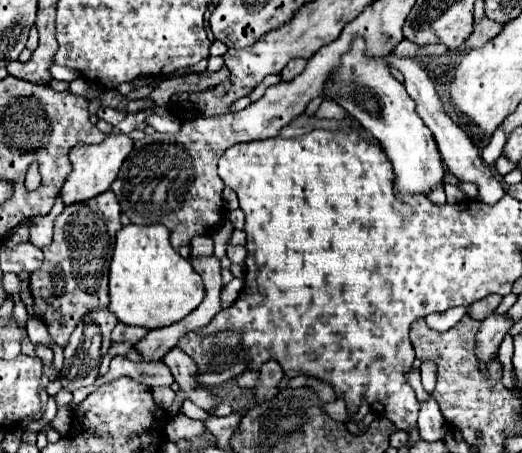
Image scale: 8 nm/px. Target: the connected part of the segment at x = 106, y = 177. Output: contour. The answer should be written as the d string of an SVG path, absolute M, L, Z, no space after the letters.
M126 134L120 136L106 136L104 142L100 144L76 144L70 150L70 162L72 162L72 172L68 174L60 194L64 198L64 204L74 204L74 202L84 202L90 200L92 196L98 196L102 192L106 192L110 188L110 184L114 182L124 158L130 154L134 146L134 140Z

